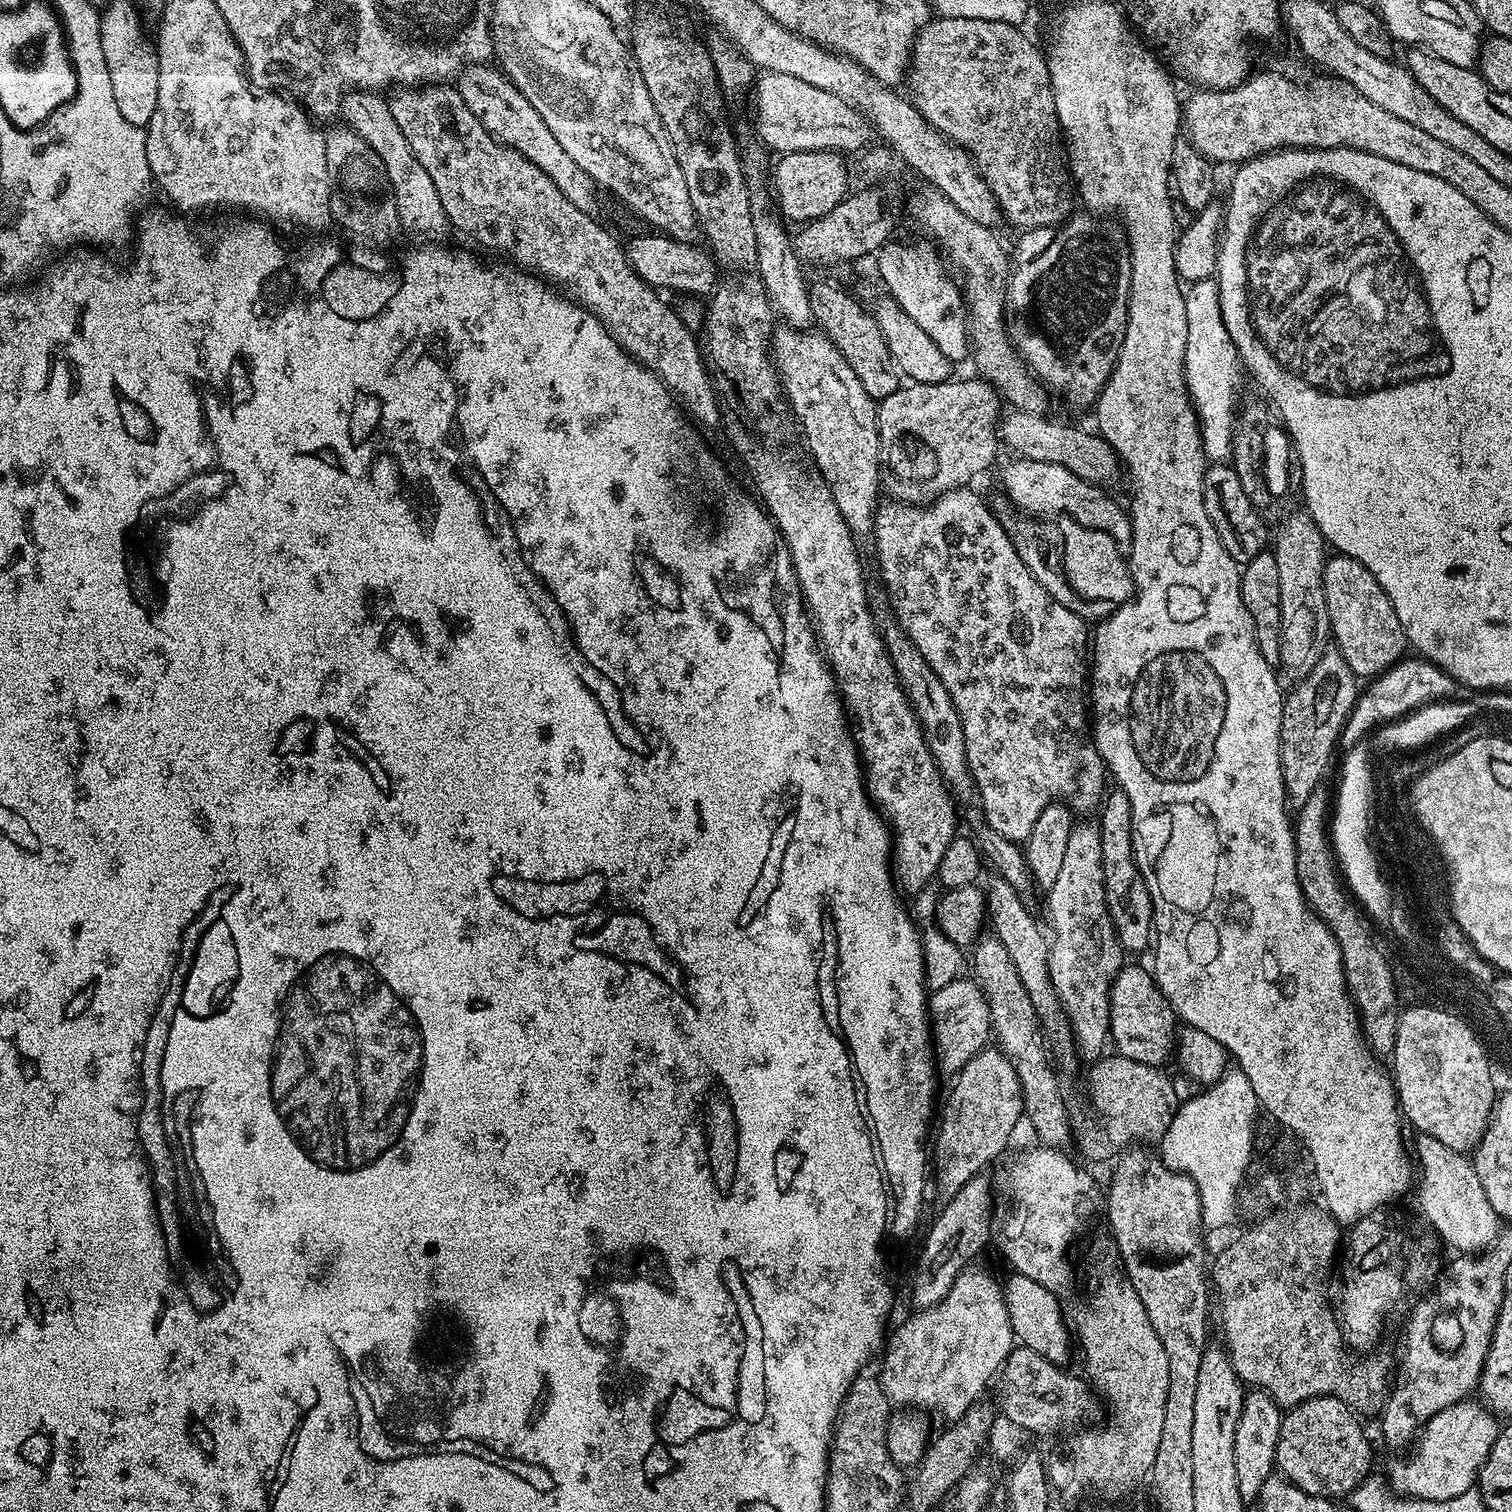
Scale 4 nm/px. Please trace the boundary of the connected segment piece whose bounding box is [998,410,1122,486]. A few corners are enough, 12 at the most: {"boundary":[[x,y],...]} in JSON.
{"boundary":[[1008,410],[998,436],[1017,457],[1108,486],[1116,451],[1095,431]]}

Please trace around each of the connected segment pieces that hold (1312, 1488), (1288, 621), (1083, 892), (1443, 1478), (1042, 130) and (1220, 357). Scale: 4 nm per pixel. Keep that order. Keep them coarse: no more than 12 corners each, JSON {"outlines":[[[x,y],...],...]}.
{"outlines":[[[1337,1396],[1287,1409],[1279,1475],[1311,1496],[1351,1497],[1372,1444]],[[1307,511],[1274,532],[1279,671],[1329,647],[1326,541]],[[1073,823],[1047,889],[1050,978],[1079,1055],[1110,1048],[1126,963],[1102,838]],[[1475,1399],[1438,1410],[1393,1492],[1458,1498],[1477,1487],[1502,1424]],[[937,15],[912,43],[922,118],[1019,230],[1070,214],[1045,53]],[[1220,286],[1185,291],[1184,381],[1209,461],[1232,454],[1240,384]]]}

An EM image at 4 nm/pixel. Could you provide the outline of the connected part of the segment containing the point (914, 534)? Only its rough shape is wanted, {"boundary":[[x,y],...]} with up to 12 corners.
{"boundary":[[971,487],[881,503],[984,819],[1099,809],[1090,628]]}

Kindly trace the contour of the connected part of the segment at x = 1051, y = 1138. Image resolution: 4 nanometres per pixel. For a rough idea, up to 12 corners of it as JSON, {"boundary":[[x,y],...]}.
{"boundary":[[981,935],[974,978],[1050,1148],[1073,1139],[1034,1002],[1006,946]]}

